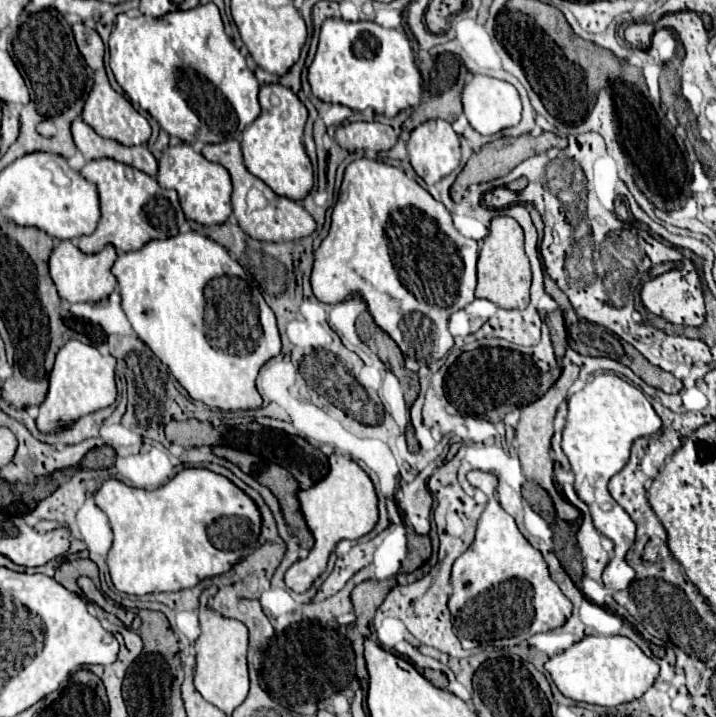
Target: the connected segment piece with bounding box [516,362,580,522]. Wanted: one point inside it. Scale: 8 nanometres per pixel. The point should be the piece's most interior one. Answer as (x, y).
(533, 433)

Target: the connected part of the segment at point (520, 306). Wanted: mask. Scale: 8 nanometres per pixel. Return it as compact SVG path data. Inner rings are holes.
M496 216L490 224L490 234L484 238L478 256L478 286L476 298L486 298L500 308L524 310L530 302L530 262L524 252L524 230L510 216Z

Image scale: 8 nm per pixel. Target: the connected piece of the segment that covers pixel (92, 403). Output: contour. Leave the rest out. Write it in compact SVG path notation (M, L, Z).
M68 340L60 348L56 364L50 372L50 390L46 394L46 400L40 404L40 414L36 418L38 430L42 434L58 434L60 430L70 428L82 416L114 404L116 400L114 370L116 370L114 356L110 354L102 356L94 345L84 344L80 340Z

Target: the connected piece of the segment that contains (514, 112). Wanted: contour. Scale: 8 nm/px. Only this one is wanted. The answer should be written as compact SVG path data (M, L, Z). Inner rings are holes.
M484 74L474 76L472 82L464 86L462 106L464 106L464 116L468 118L470 126L484 136L492 136L504 128L516 126L520 122L520 112L522 112L522 104L520 104L520 96L516 88L508 82L502 82Z

